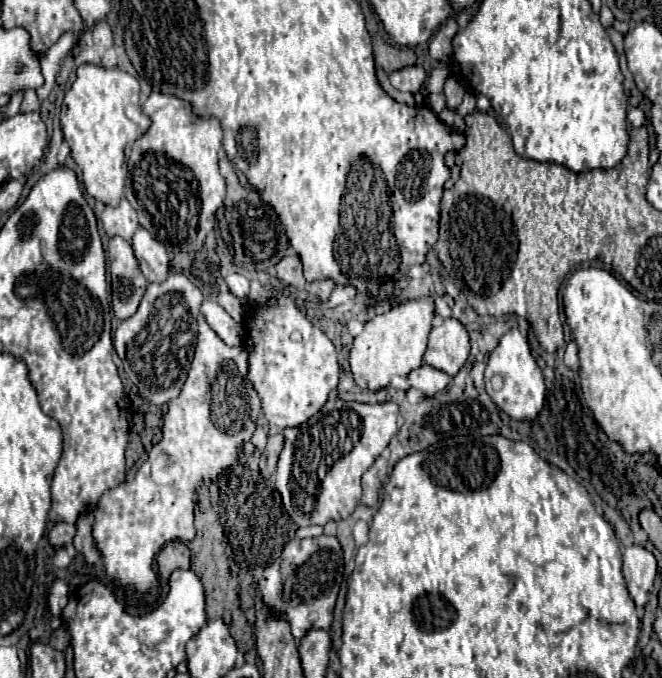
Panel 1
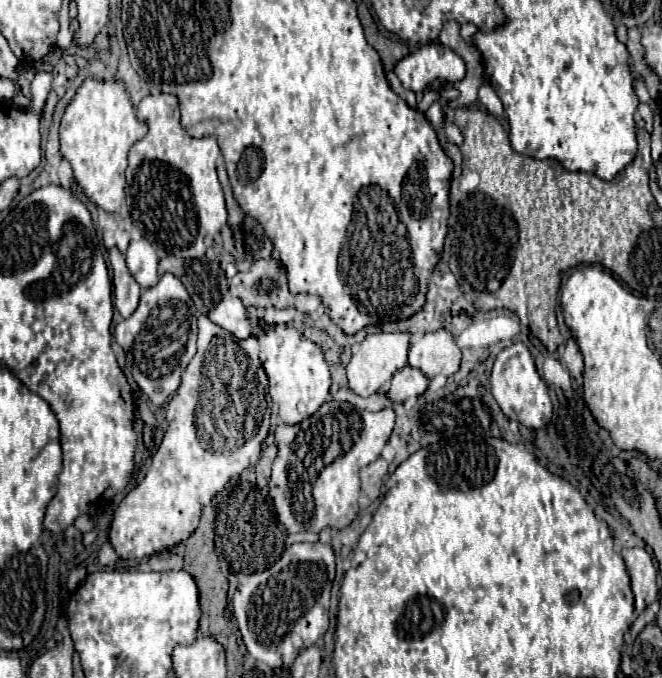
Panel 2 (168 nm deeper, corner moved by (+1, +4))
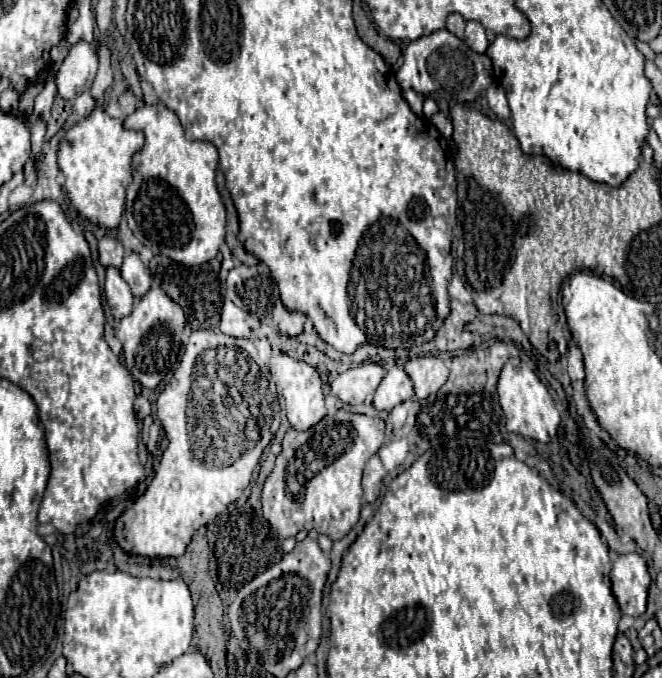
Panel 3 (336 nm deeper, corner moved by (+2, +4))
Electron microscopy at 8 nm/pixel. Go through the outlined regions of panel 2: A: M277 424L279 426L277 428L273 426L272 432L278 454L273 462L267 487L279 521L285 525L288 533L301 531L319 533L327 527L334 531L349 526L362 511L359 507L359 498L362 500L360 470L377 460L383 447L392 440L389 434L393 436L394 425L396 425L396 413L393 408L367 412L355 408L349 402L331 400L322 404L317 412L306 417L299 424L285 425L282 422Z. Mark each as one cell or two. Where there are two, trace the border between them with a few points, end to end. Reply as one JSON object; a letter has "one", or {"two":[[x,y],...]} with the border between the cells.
{"A":"one"}

